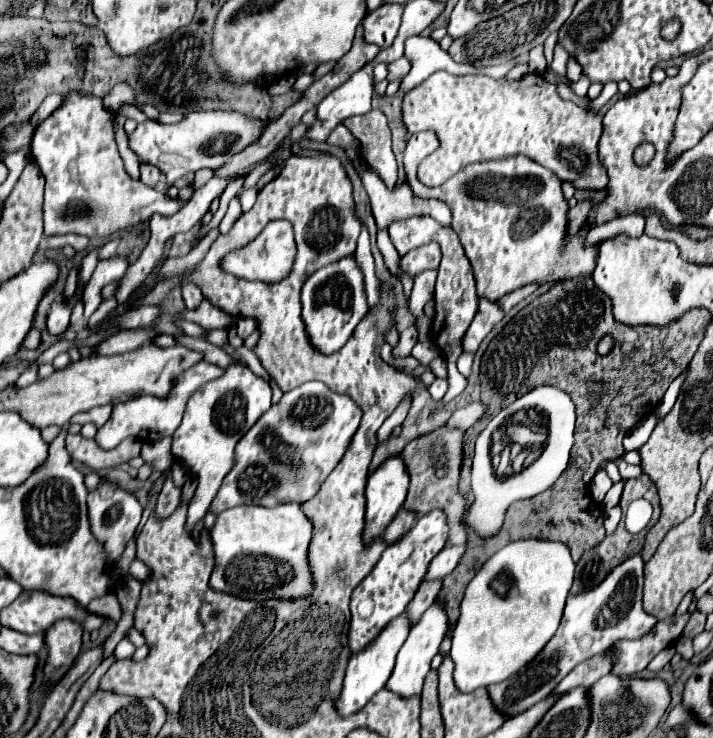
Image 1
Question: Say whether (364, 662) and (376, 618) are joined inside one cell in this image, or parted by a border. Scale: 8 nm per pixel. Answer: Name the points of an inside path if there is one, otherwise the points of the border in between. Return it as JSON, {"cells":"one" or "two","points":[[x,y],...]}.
{"cells":"two","points":[[353,653],[360,653],[363,649],[366,649],[392,620],[403,615],[406,611]]}

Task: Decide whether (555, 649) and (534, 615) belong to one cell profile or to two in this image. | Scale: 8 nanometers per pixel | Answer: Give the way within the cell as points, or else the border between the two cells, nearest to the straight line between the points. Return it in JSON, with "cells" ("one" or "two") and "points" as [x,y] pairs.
{"cells":"two","points":[[509,678],[529,663],[532,663],[532,660],[536,659],[536,656],[543,651],[546,644],[554,637],[554,634],[558,631],[569,595]]}

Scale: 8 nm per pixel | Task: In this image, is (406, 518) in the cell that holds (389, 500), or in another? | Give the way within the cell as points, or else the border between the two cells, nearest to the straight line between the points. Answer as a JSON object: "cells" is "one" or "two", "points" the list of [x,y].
{"cells":"two","points":[[383,535],[384,530],[388,527],[388,524],[392,522],[394,516],[396,516],[396,514],[400,511],[400,508],[403,507]]}

